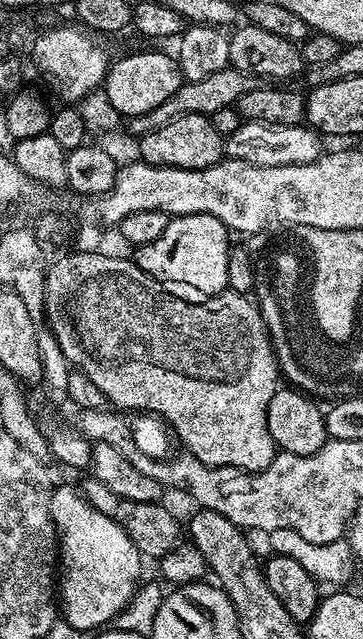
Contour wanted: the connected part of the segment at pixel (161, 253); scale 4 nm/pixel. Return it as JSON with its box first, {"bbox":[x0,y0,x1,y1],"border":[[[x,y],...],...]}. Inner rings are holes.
{"bbox":[132,214,232,297],"border":[[[188,214],[187,216],[176,216],[170,219],[168,226],[164,226],[164,234],[156,238],[156,242],[139,244],[133,249],[132,259],[140,270],[147,272],[154,280],[161,280],[163,285],[183,284],[186,288],[195,288],[203,297],[217,296],[218,293],[227,291],[228,254],[232,247],[232,241],[228,237],[228,229],[212,214]]]}

